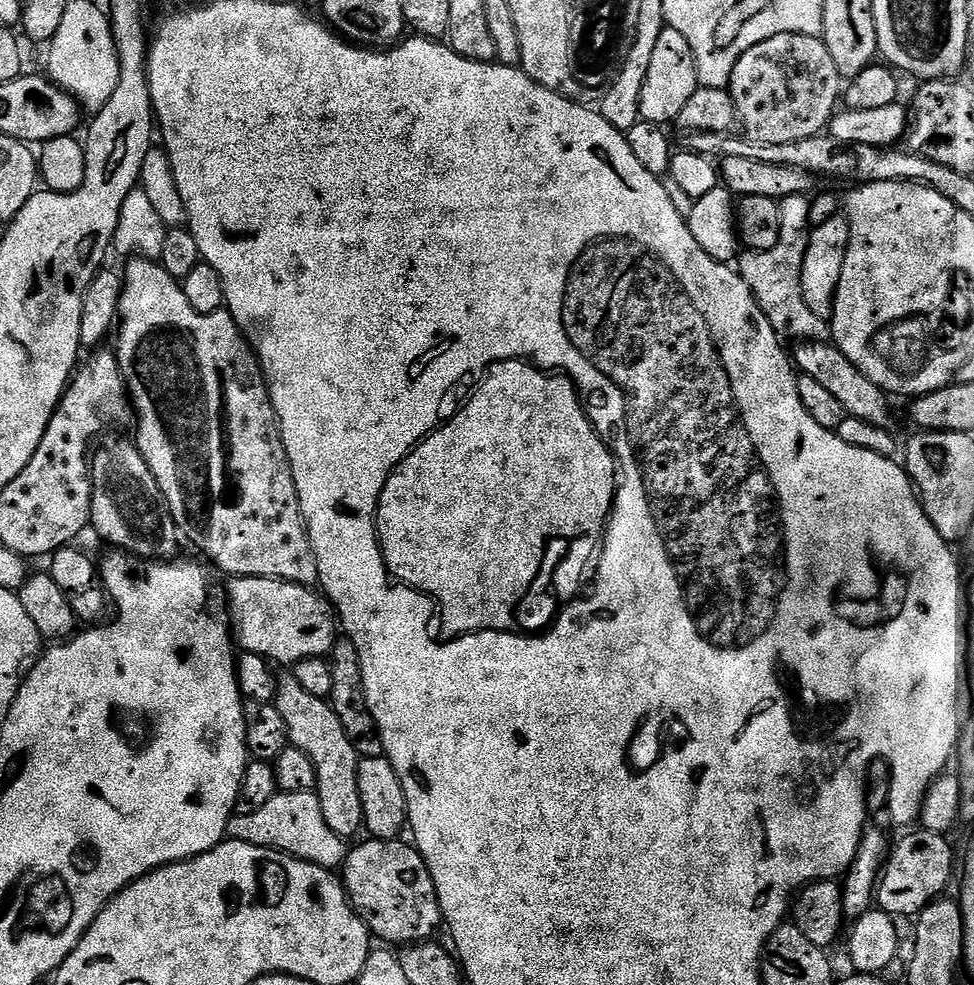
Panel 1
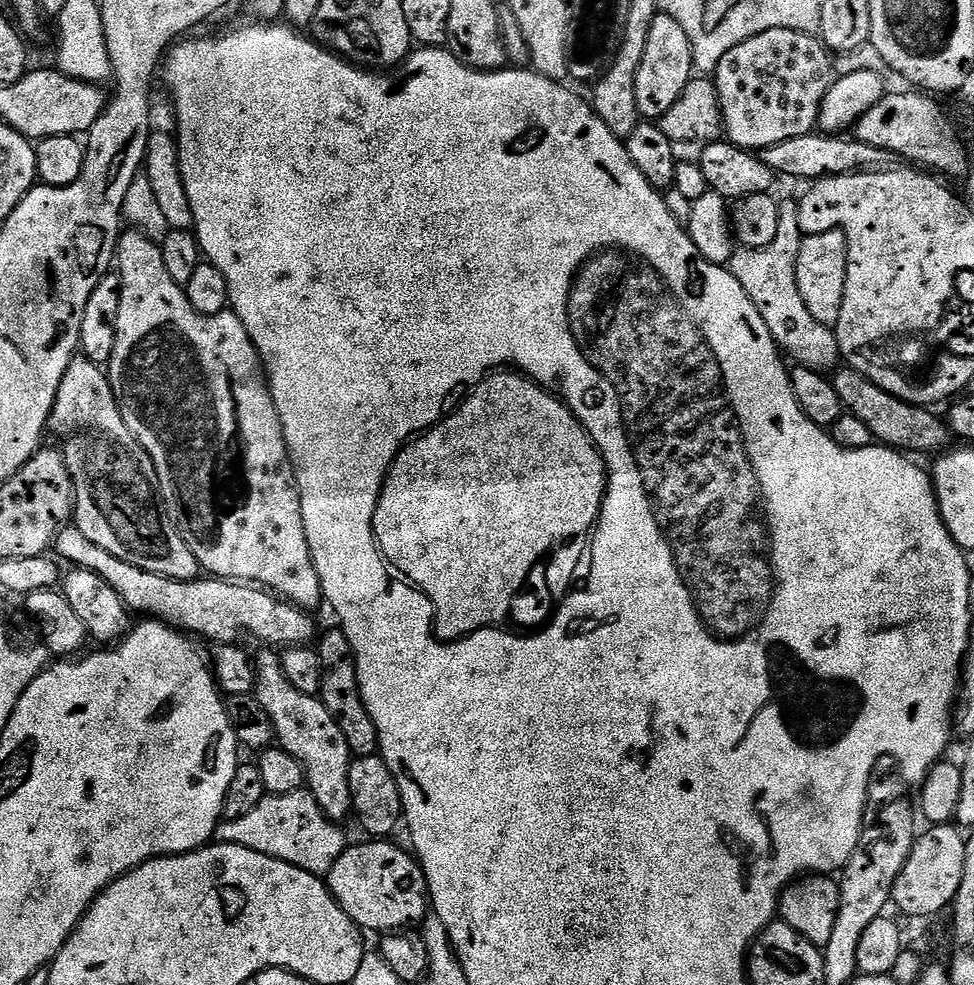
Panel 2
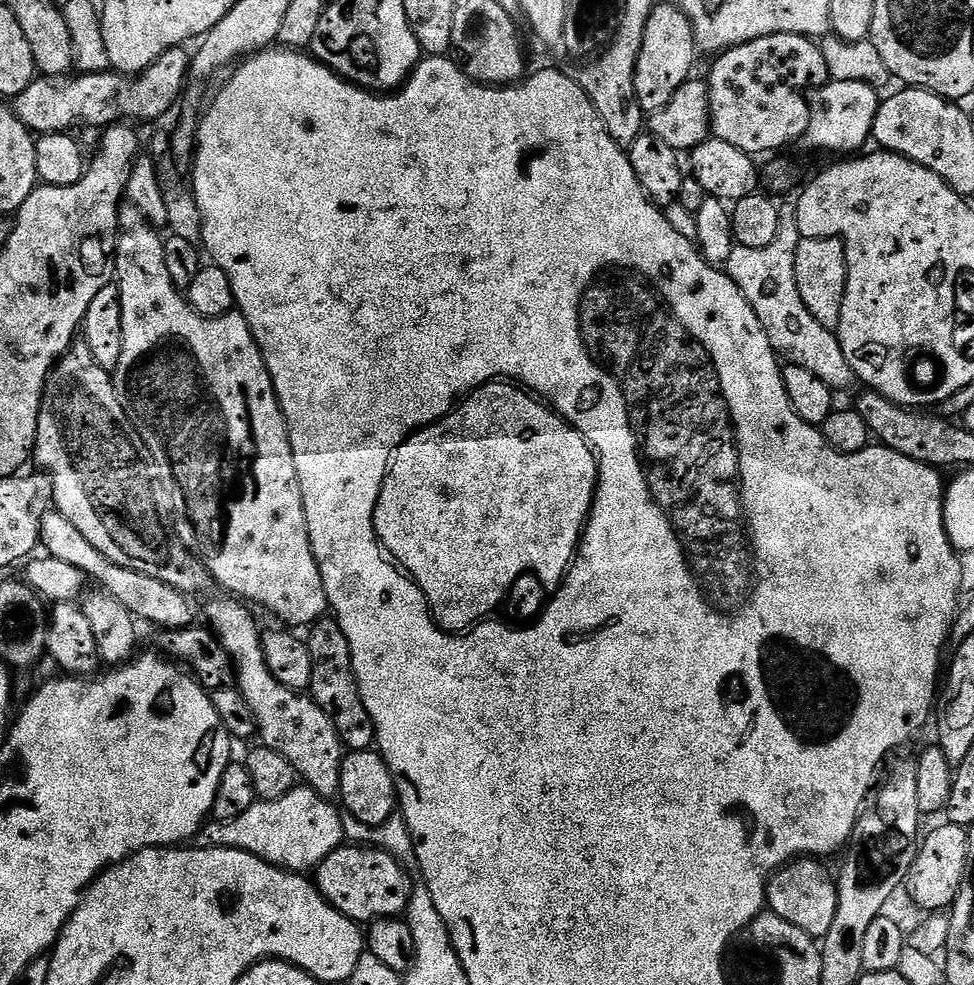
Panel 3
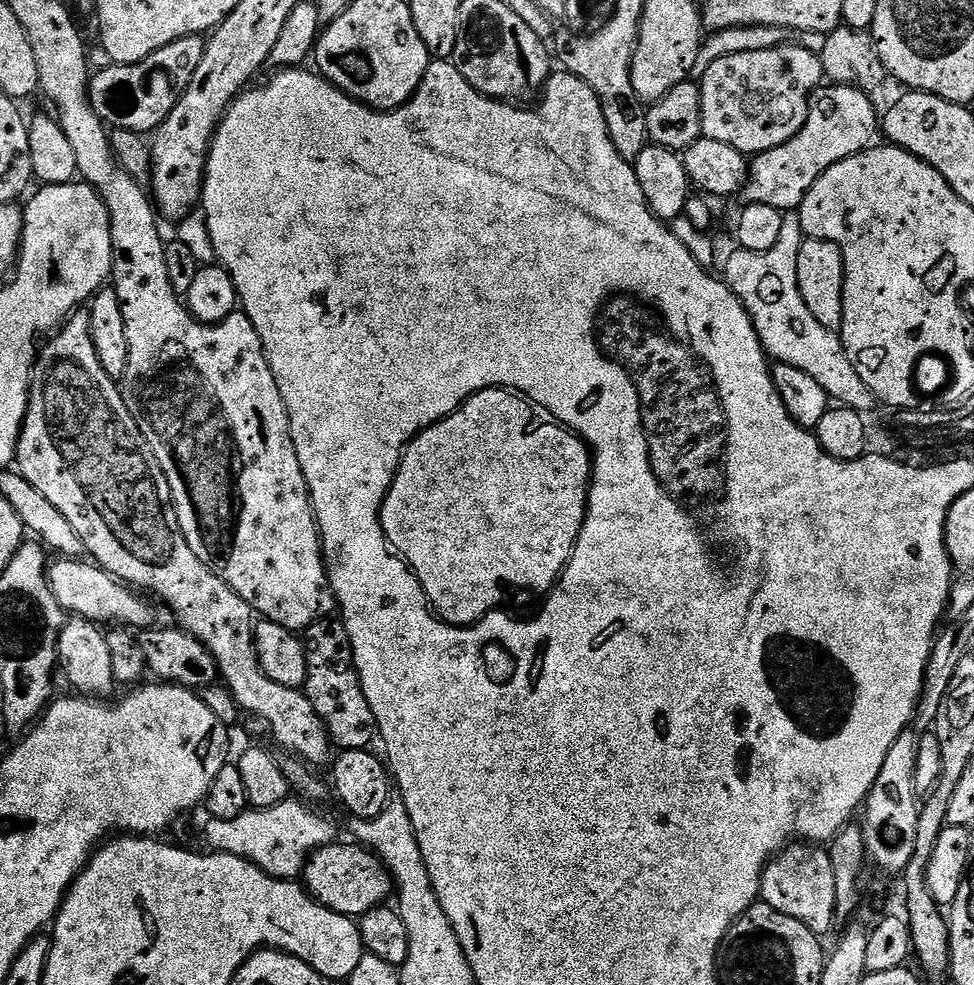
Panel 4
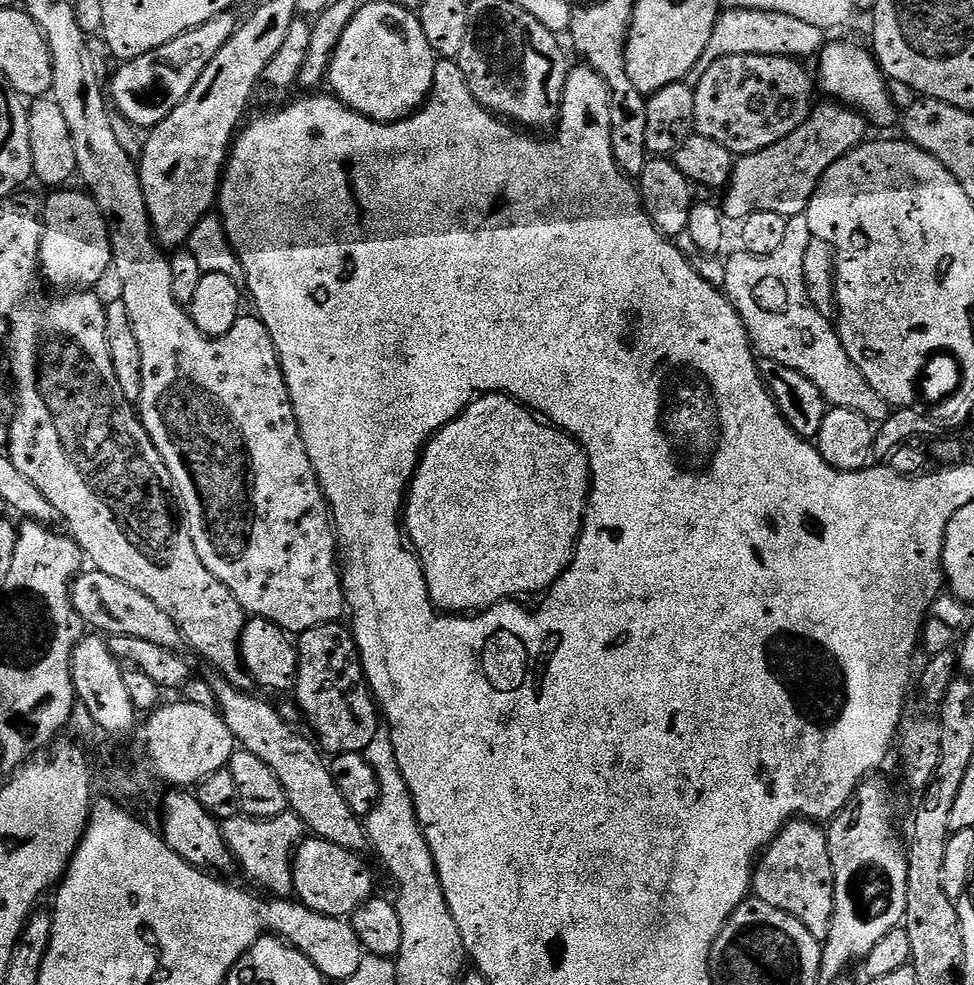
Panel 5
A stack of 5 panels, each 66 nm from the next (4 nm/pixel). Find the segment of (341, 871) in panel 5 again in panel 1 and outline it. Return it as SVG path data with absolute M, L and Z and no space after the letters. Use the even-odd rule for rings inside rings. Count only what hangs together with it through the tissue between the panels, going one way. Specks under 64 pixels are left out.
M403 839L365 841L347 853L342 865L342 883L356 915L375 939L377 936L385 940L385 945L407 946L431 941L436 927L441 927L442 917L434 878L430 878L422 854Z

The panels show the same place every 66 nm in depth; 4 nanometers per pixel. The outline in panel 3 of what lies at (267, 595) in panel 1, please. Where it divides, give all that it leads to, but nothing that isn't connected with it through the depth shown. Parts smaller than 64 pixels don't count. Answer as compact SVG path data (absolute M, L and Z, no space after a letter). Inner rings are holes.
M55 510L45 511L40 517L40 544L47 555L67 562L70 566L78 566L89 581L97 580L99 587L109 596L118 598L126 610L136 617L137 621L149 620L152 624L161 624L164 630L174 628L191 628L197 623L195 599L189 598L174 586L162 582L158 578L150 578L150 574L138 574L138 570L130 570L110 562L102 550L94 550L94 545L86 542L86 537L61 512Z

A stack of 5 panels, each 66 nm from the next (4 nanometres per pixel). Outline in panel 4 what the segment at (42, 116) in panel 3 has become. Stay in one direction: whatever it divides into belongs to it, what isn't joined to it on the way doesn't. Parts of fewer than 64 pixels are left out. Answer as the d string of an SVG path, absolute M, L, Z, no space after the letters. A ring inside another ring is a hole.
M203 35L183 36L166 46L162 50L154 50L142 62L133 64L109 64L99 69L91 77L90 95L92 105L109 129L121 128L141 134L155 133L160 125L178 106L182 94L190 86L194 78L194 70L202 63L202 54L206 43Z

